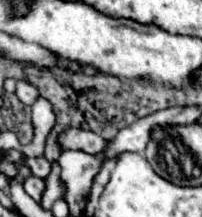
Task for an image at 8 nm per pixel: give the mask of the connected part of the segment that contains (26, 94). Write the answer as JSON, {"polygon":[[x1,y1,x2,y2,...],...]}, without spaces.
{"polygon":[[16,82,16,96,24,104,34,104,34,100,38,98,38,90,30,82]]}

